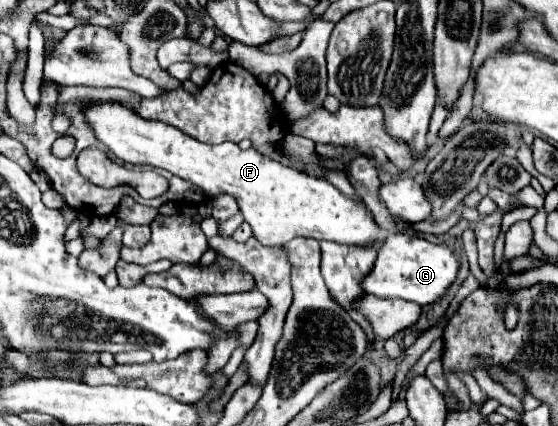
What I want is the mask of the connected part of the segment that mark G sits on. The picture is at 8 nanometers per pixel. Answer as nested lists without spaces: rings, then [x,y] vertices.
[[[395,232],[389,234],[379,246],[375,266],[367,276],[361,278],[361,288],[377,298],[401,298],[425,306],[443,296],[443,292],[455,280],[457,268],[459,262],[445,244],[433,244],[421,236]]]

